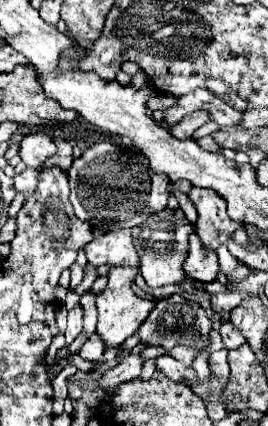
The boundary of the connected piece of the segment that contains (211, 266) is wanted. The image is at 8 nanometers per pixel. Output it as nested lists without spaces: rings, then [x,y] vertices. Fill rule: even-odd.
[[[191,234],[189,238],[189,256],[185,260],[185,272],[197,282],[209,284],[217,280],[219,276],[219,262],[215,252],[205,252],[201,248],[201,240],[197,240],[197,234]]]

